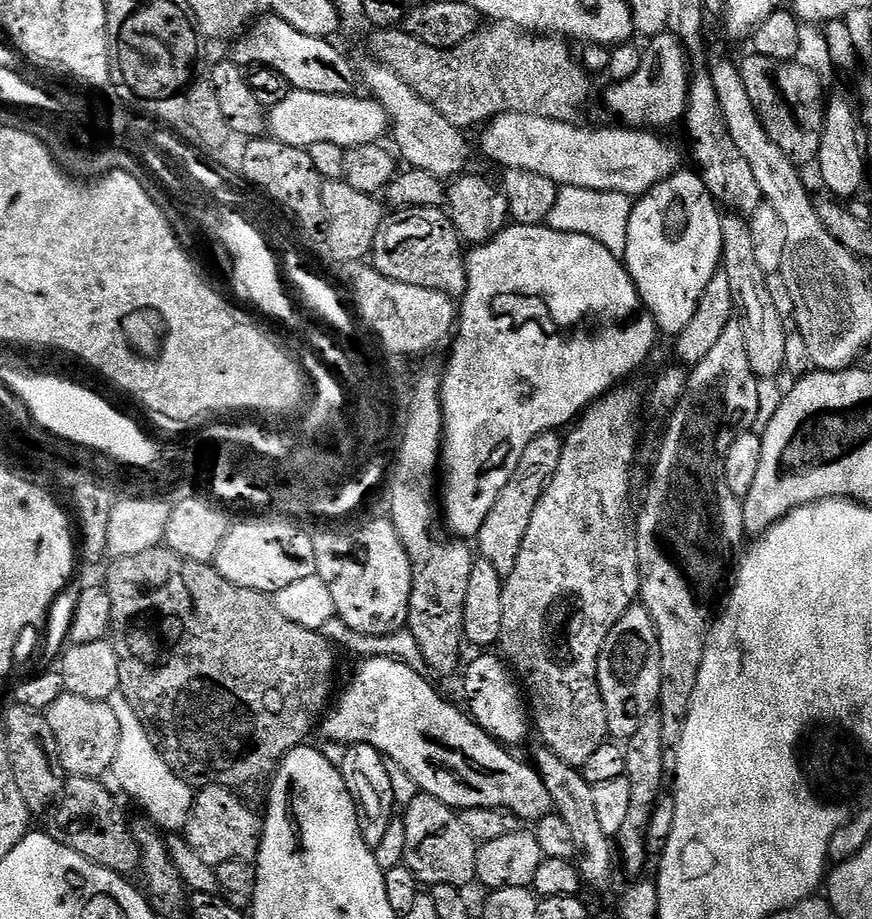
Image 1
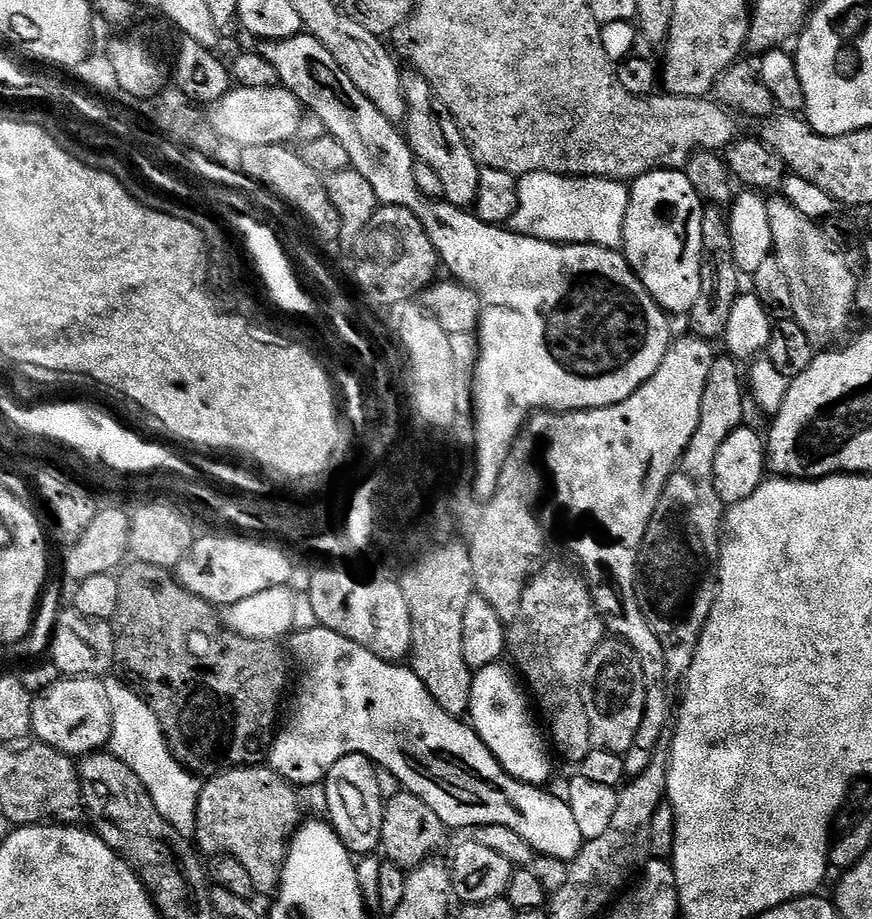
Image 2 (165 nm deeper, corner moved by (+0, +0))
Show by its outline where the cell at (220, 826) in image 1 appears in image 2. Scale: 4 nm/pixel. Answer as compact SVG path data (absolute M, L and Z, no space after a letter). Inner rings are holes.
M264 764L226 768L209 775L200 789L196 815L194 840L199 851L209 857L238 858L254 878L257 893L275 893L284 874L288 845L302 823L300 796L296 792L297 785Z

